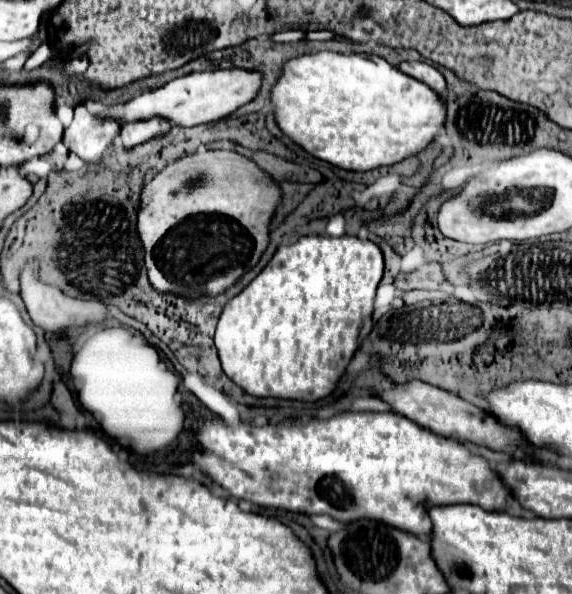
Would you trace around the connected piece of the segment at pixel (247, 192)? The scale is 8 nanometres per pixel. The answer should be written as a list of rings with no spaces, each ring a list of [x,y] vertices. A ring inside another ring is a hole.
[[[209,150],[169,164],[143,188],[139,198],[137,232],[145,252],[145,264],[167,264],[167,268],[155,268],[155,272],[151,272],[149,284],[159,294],[167,292],[187,300],[227,292],[261,260],[269,246],[269,224],[281,204],[281,198],[283,190],[273,176],[259,168],[251,158],[237,152]],[[199,264],[223,264],[223,276],[219,276],[219,272],[211,272],[211,268],[199,268]]]

